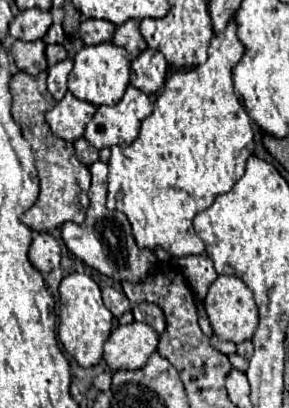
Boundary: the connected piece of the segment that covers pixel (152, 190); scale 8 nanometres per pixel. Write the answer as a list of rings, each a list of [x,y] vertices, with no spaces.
[[[231,18],[223,32],[215,32],[209,44],[209,58],[205,64],[175,70],[159,98],[151,116],[141,122],[139,136],[129,146],[111,146],[109,158],[109,192],[107,206],[119,210],[129,218],[131,234],[139,248],[161,246],[171,256],[203,254],[205,244],[193,230],[191,220],[197,212],[209,208],[219,194],[227,194],[233,184],[243,176],[245,162],[253,154],[255,142],[251,118],[247,116],[241,100],[233,92],[231,70],[243,56],[243,44],[233,38],[237,22]]]

